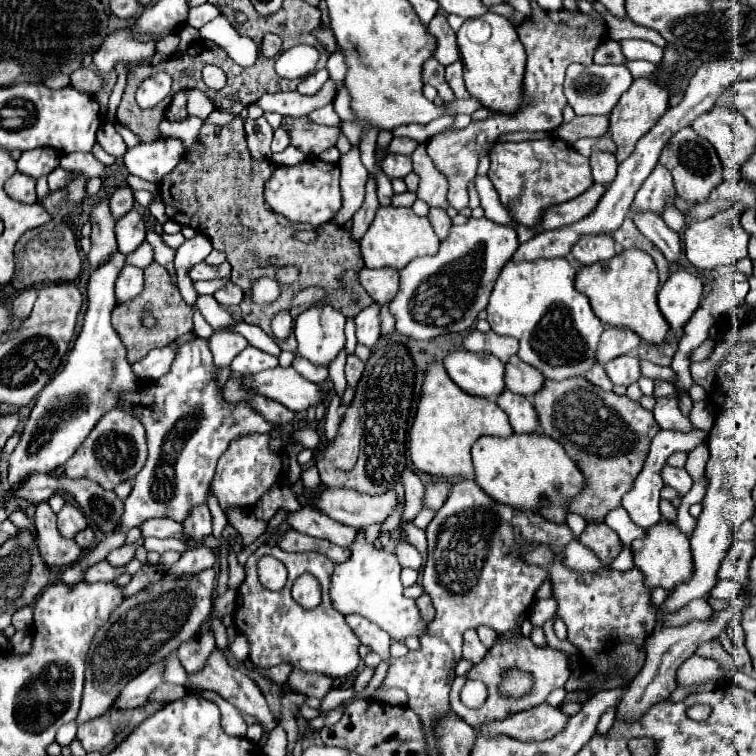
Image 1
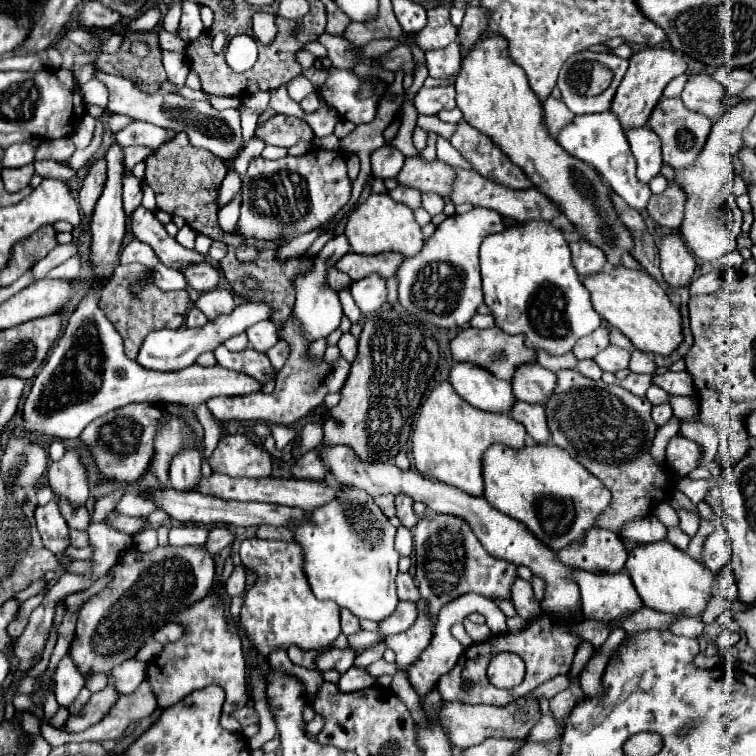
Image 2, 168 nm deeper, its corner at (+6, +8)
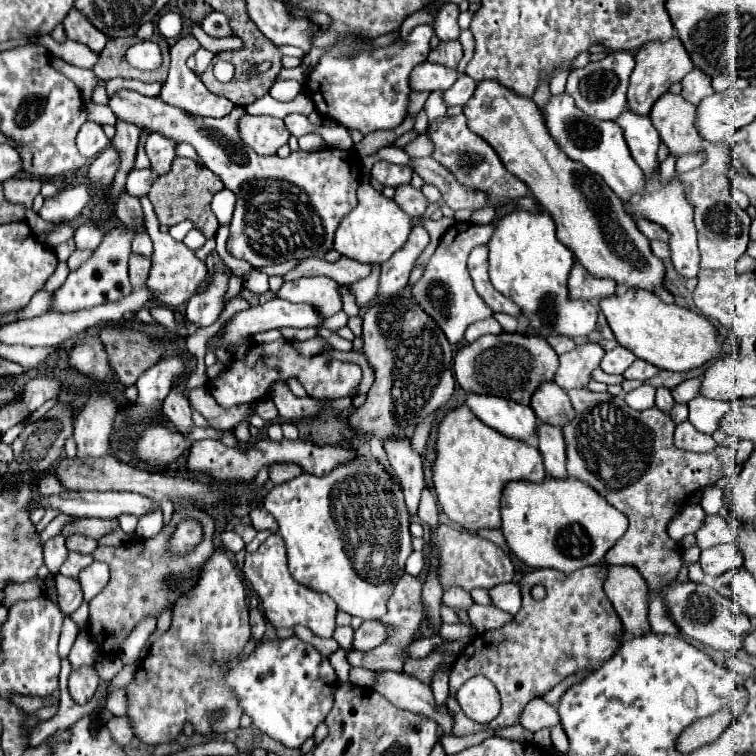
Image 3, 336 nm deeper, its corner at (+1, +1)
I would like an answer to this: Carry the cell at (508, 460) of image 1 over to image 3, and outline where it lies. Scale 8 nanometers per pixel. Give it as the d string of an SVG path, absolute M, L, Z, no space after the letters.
M546 478L540 484L534 482L512 482L504 488L502 494L502 534L510 552L528 568L554 568L564 574L572 574L584 566L592 566L602 562L604 554L624 536L628 530L628 518L616 512L614 506L608 506L596 490L584 486L584 482L576 478L566 478L564 482L556 482L554 478Z

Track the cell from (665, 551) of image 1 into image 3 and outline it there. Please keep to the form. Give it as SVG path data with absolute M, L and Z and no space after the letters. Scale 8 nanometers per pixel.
M672 582L668 588L660 592L660 596L666 600L668 614L684 636L698 640L700 644L712 650L724 650L730 654L742 650L744 636L750 630L750 620L740 612L740 608L730 598L716 594L716 590L712 590L710 586L694 584L694 582L686 582L686 584Z

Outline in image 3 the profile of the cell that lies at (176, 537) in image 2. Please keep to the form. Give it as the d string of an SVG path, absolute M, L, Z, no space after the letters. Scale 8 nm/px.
M224 532L222 534L222 548L228 550L228 552L232 552L232 554L236 554L236 552L244 550L246 544L244 544L244 540L236 532Z

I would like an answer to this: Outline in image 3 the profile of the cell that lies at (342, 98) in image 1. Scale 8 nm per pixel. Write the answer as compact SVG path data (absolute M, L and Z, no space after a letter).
M416 26L406 36L406 41L400 36L393 44L382 48L372 48L372 42L362 36L336 38L308 74L308 96L324 118L350 130L358 130L362 136L376 130L392 130L406 118L412 92L410 72L420 62L426 62L430 54L430 38L430 26Z

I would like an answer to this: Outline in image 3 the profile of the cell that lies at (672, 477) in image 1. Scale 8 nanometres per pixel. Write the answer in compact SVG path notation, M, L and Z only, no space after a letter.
M674 402L672 410L670 410L668 414L670 414L670 418L672 418L676 424L680 424L680 422L684 422L684 420L688 418L688 406L686 406L686 404L678 404L678 402Z

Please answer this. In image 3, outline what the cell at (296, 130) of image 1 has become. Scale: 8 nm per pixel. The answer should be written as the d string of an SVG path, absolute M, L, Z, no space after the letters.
M244 114L238 120L238 134L246 146L258 154L276 154L290 138L284 122L274 116L248 116Z

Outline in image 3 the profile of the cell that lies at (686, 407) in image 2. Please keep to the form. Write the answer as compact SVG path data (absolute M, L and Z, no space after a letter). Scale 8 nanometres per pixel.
M692 378L678 384L676 388L672 388L672 396L676 402L690 402L692 398L700 396L700 378Z

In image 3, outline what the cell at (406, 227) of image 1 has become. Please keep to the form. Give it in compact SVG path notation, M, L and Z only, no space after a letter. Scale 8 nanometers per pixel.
M362 182L358 186L358 204L354 210L350 210L338 230L336 230L336 240L334 248L348 258L354 258L364 264L384 264L390 260L390 256L404 246L410 234L410 218L404 214L392 198L386 198L384 194L376 192L368 182Z

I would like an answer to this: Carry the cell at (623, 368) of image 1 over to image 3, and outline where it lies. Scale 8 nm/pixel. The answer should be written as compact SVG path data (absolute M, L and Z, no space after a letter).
M616 346L614 350L610 350L610 352L604 354L604 358L602 358L602 362L600 362L600 368L602 368L604 372L608 372L608 374L624 374L624 370L626 370L634 360L636 360L636 356L634 356L630 350L626 350L626 348L622 348L622 346Z

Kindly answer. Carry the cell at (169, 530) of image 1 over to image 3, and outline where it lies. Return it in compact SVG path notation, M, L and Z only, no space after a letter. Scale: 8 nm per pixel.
M82 518L82 520L74 520L74 522L68 522L64 528L62 528L62 536L68 538L72 534L82 534L82 536L90 536L90 538L100 538L104 534L108 534L110 530L114 530L118 526L116 518L112 520L100 520L100 518Z

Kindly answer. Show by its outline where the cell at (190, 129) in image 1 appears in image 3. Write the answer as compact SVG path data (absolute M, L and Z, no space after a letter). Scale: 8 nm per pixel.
M90 102L90 104L86 104L86 112L88 112L88 120L92 120L92 122L98 122L98 124L114 124L116 122L116 116L110 110L110 106Z

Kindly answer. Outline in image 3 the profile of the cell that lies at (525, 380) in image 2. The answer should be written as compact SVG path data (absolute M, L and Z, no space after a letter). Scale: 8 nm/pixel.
M542 382L532 396L532 410L540 418L540 422L550 426L568 426L574 418L574 408L570 404L568 394L558 388L554 382Z

